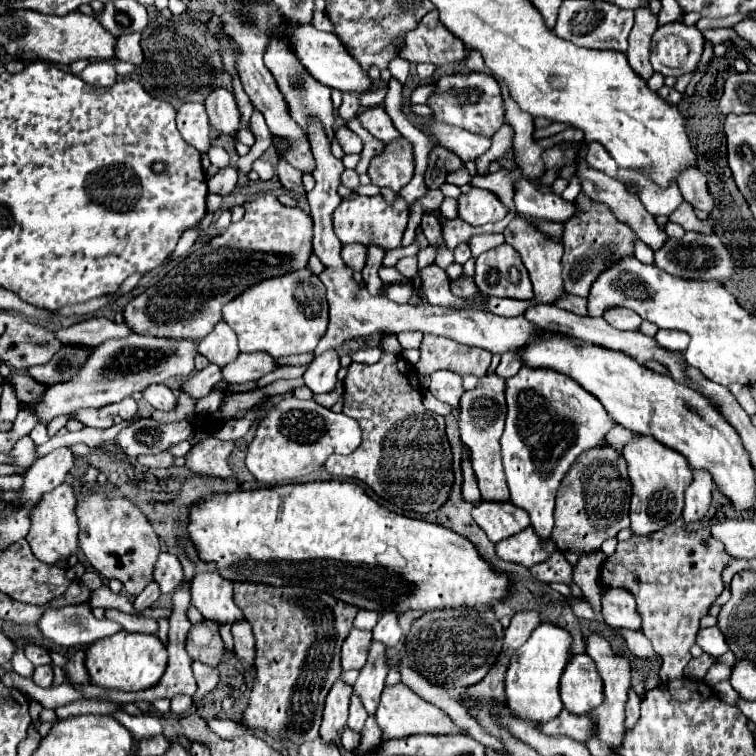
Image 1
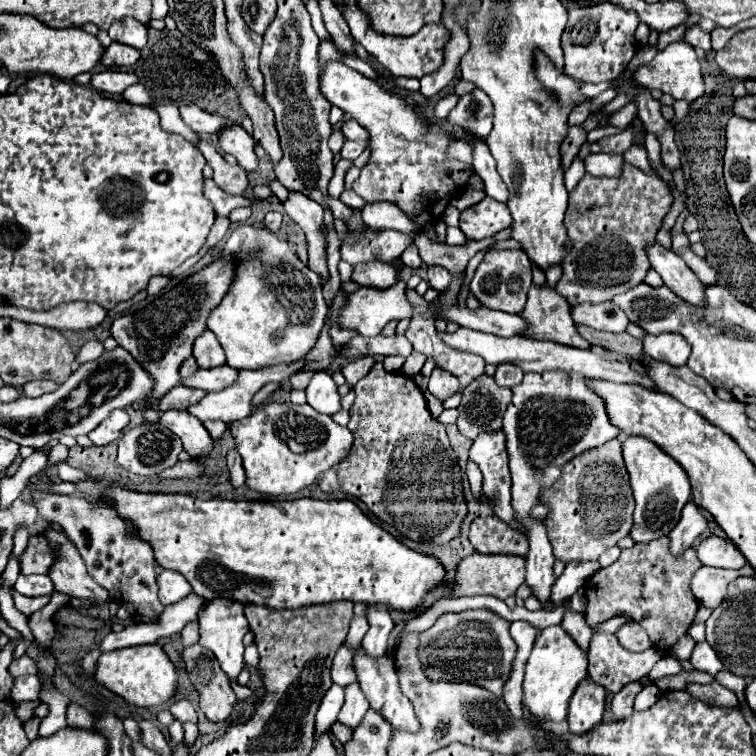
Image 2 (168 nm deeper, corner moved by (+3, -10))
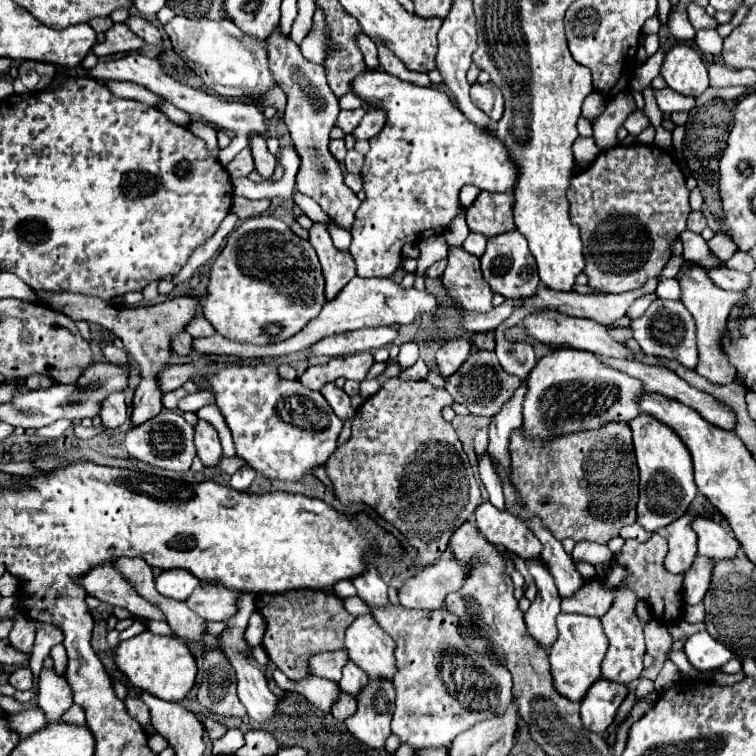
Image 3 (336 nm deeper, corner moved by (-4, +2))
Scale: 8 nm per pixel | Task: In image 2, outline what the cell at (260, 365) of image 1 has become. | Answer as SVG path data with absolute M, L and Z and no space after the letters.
M223 364L217 368L209 368L209 370L199 370L191 378L183 378L181 384L195 386L205 392L219 392L219 390L225 390L227 386L235 384L237 378L239 378L239 370Z

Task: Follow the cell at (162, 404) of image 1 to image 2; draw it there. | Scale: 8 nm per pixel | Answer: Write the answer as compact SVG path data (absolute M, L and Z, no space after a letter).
M187 410L159 412L159 424L175 432L183 440L185 452L193 458L199 458L213 450L213 438L205 430L205 426Z

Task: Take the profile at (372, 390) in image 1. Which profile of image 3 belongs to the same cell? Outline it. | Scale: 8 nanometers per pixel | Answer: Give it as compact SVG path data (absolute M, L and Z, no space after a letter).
M390 378L378 394L368 398L356 410L352 438L324 464L328 478L334 484L336 498L344 506L360 502L374 508L380 518L390 522L410 542L410 546L418 550L418 556L412 562L418 568L438 564L454 528L470 518L480 498L480 488L468 456L464 454L452 424L442 418L444 406L452 406L452 396L446 390L434 388L426 380L402 382L400 378Z

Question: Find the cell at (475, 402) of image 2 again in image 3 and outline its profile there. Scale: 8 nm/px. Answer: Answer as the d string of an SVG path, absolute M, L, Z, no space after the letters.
M482 350L482 352L474 352L466 358L466 362L452 374L446 378L446 390L450 392L450 396L454 398L454 402L460 402L464 406L468 406L468 410L476 416L494 416L502 404L506 400L510 400L510 396L514 394L514 390L520 386L520 378L506 374L496 358L494 352Z

